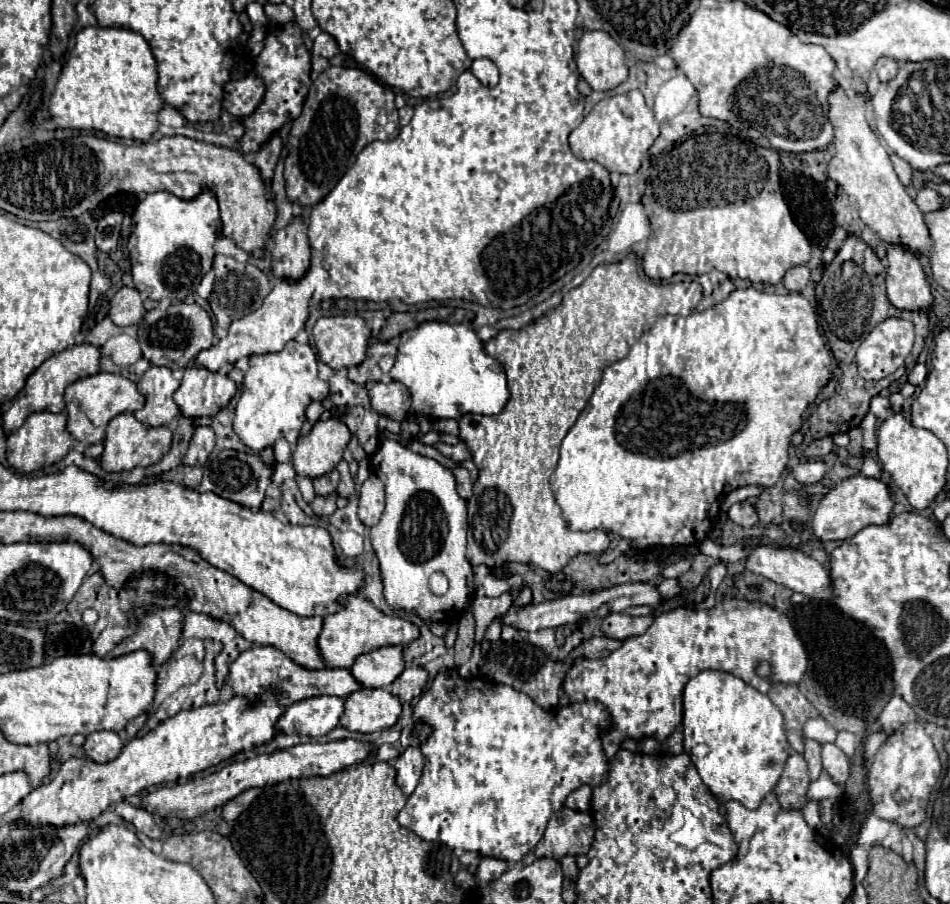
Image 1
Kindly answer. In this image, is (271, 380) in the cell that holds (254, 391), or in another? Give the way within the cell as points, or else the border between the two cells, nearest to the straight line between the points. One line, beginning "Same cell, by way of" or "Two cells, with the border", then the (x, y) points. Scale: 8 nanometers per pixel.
Same cell, by way of (256, 391)

